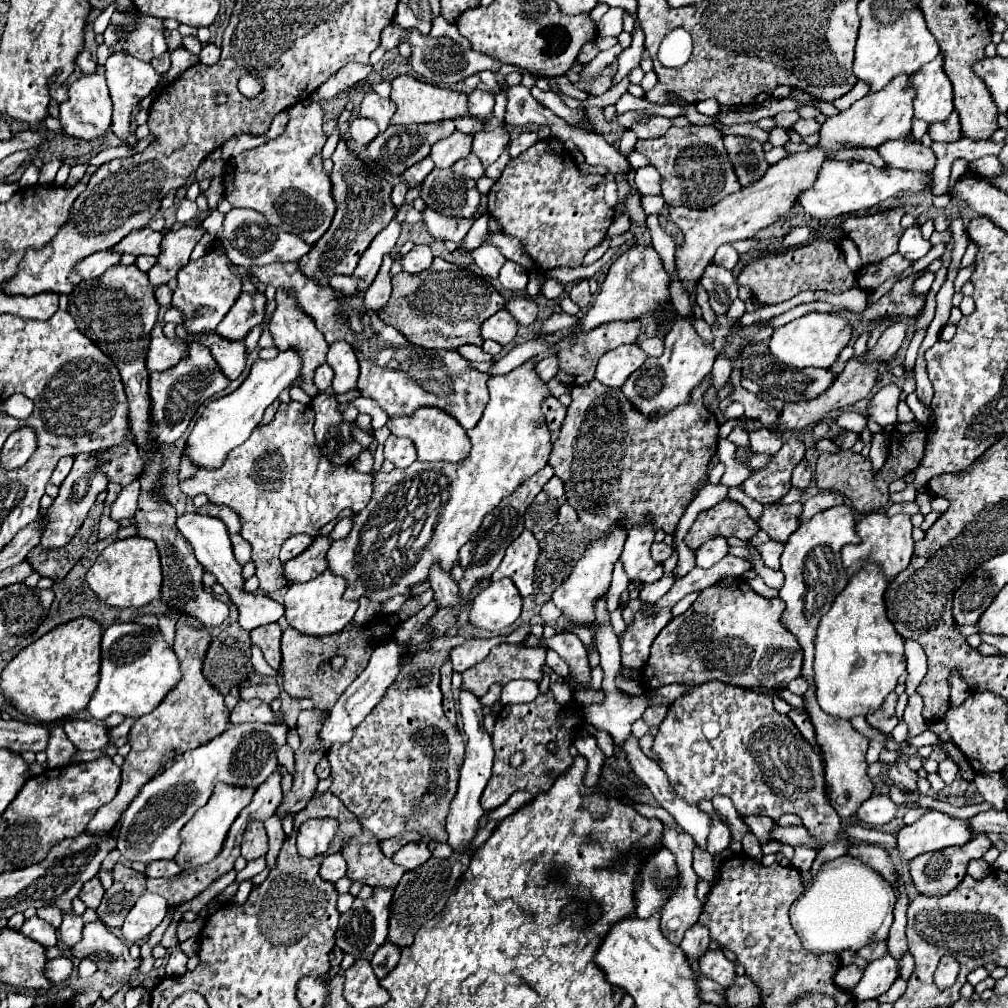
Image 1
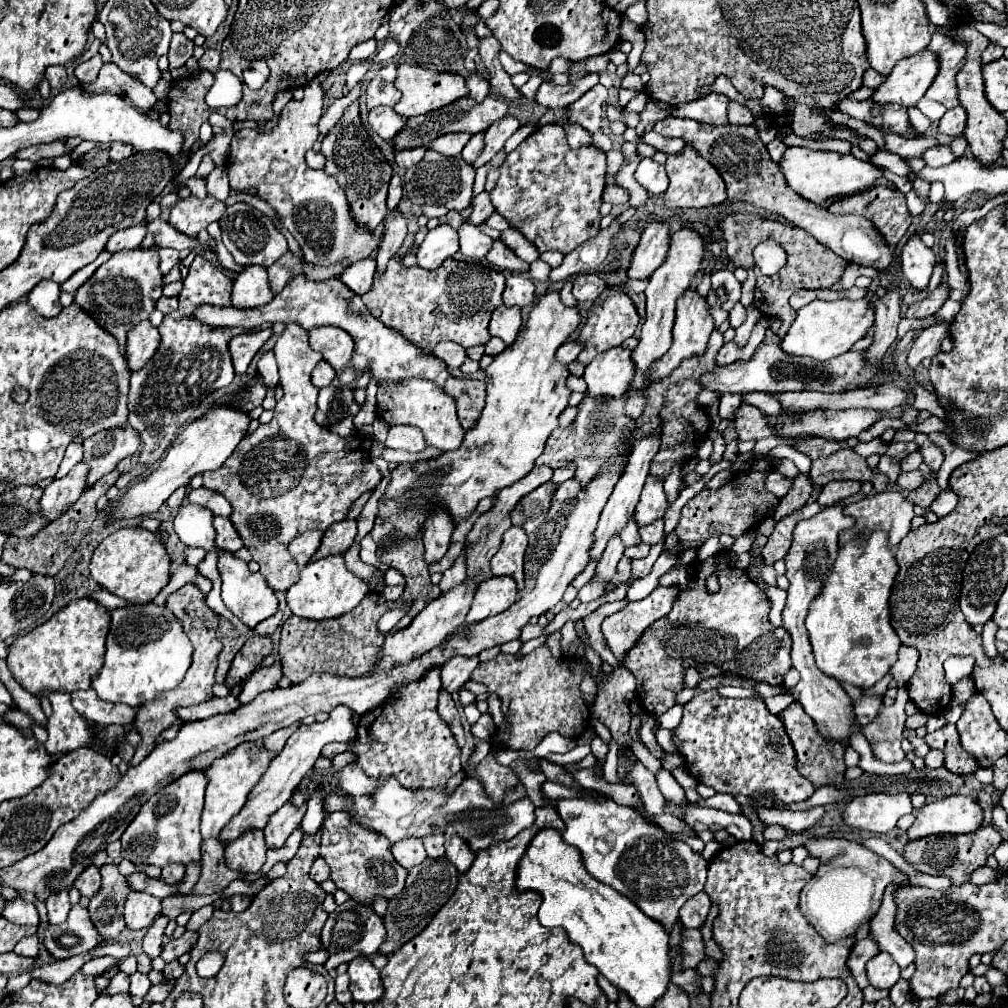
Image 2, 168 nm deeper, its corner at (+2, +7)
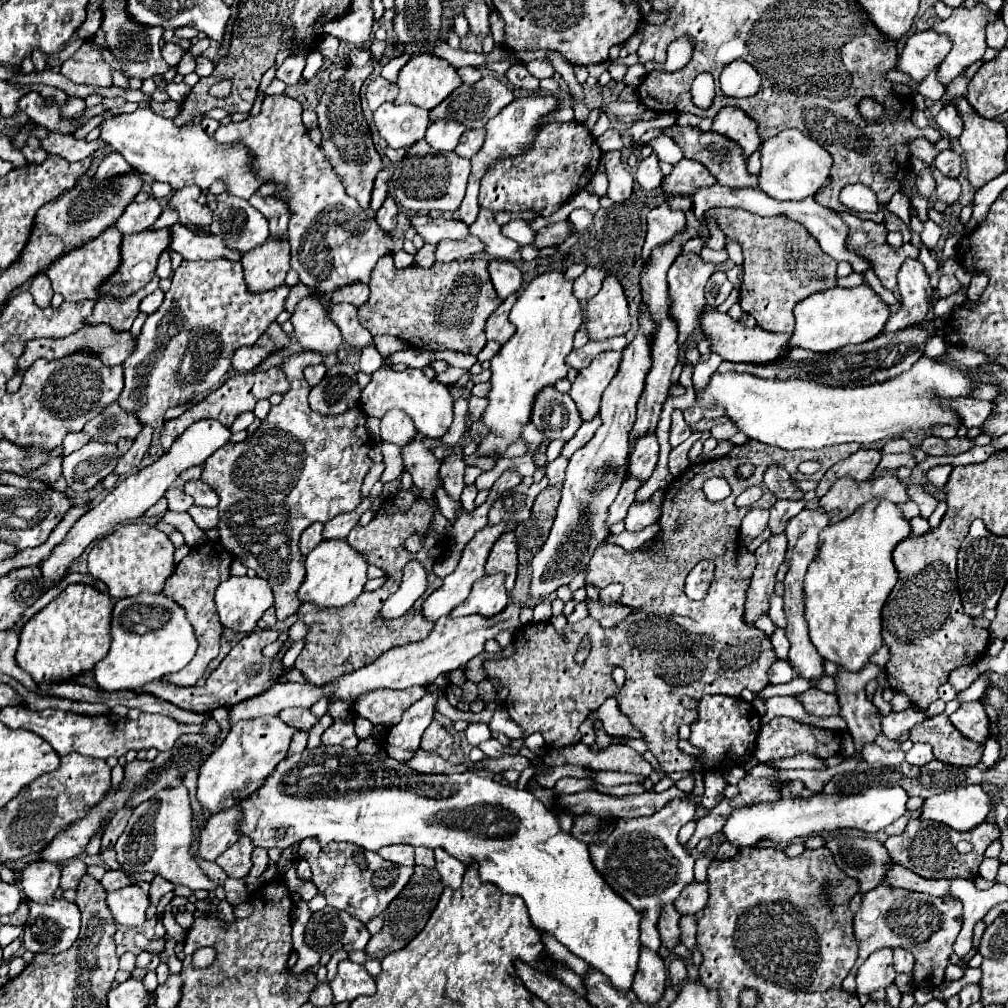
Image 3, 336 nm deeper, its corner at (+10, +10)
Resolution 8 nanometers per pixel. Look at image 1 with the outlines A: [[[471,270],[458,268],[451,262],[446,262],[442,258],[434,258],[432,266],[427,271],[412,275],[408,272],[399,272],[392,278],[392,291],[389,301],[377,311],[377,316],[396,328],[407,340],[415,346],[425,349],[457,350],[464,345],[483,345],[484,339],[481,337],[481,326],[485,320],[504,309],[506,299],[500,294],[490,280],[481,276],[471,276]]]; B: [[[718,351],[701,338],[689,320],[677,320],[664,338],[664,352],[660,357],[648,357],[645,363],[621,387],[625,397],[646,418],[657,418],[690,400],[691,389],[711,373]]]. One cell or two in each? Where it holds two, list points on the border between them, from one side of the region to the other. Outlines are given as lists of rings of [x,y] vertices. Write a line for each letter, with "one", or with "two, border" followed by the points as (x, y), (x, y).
A: one
B: one

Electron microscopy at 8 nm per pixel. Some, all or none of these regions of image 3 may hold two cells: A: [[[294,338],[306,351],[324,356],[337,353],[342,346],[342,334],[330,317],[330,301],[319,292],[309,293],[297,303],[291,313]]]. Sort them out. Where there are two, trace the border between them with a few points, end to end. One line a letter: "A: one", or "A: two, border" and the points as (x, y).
A: one

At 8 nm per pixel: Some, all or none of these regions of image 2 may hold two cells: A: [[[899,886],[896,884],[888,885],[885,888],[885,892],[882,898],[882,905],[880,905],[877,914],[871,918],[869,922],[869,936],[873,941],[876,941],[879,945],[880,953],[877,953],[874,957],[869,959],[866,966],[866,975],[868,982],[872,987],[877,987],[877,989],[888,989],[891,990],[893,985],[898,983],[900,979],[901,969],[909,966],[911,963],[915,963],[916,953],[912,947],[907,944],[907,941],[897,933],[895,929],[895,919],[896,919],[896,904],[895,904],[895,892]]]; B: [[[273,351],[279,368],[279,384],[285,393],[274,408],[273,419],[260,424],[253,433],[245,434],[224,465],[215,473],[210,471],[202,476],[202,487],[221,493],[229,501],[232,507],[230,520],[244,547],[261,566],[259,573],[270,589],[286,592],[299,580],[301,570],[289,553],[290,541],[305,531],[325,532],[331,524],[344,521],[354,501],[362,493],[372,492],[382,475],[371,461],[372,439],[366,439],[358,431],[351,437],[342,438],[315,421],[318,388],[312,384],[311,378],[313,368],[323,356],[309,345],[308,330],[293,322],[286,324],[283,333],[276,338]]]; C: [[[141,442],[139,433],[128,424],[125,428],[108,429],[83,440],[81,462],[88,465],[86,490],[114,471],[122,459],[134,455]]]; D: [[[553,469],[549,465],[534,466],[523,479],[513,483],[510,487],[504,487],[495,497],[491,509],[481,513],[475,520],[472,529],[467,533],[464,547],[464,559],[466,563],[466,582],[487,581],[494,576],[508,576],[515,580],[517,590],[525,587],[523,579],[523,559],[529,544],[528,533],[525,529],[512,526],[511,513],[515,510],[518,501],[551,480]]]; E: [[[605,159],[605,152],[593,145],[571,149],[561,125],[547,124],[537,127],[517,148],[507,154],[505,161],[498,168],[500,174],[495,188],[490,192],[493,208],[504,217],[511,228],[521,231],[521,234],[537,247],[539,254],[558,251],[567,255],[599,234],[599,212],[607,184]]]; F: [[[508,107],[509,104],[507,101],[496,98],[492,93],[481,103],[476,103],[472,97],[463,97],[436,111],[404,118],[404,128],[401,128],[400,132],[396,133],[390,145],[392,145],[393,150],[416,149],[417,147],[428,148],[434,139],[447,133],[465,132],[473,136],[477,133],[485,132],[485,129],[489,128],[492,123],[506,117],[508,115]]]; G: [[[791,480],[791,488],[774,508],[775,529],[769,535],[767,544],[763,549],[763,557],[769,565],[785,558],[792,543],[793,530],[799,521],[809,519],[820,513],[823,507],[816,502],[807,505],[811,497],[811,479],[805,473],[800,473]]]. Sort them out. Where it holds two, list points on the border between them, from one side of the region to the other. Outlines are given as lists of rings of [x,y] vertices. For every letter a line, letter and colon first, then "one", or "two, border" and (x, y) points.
A: two, border (881, 952), (886, 952), (901, 968)
B: one
C: one
D: two, border (512, 526), (502, 535), (500, 546), (490, 558), (489, 568), (494, 575)
E: one
F: one
G: two, border (806, 504), (803, 504), (776, 522)

